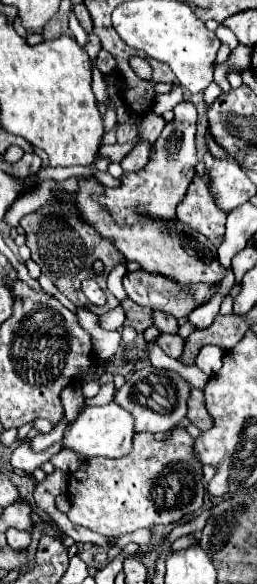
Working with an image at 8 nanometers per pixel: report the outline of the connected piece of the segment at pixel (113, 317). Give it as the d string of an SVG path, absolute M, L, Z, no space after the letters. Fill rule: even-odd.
M121 305L115 307L115 309L111 309L111 311L107 311L105 315L99 315L99 327L103 327L105 331L121 329L123 321L125 321L125 313L123 313Z

